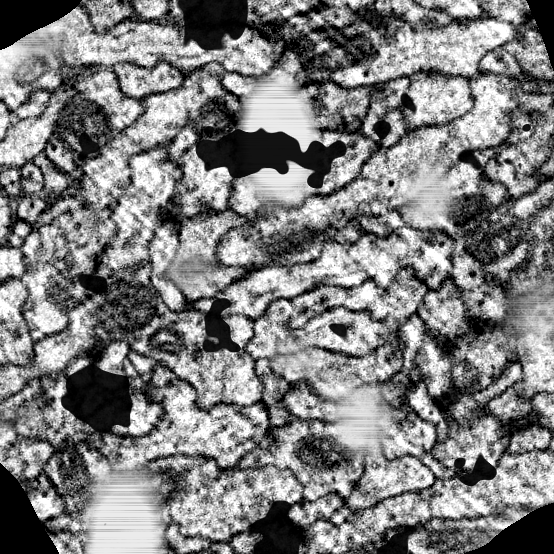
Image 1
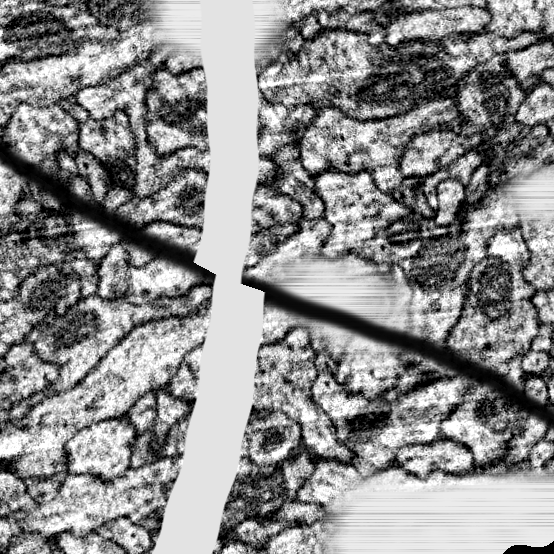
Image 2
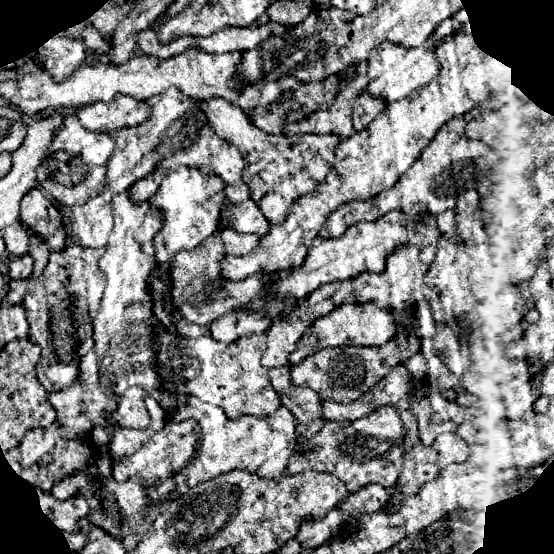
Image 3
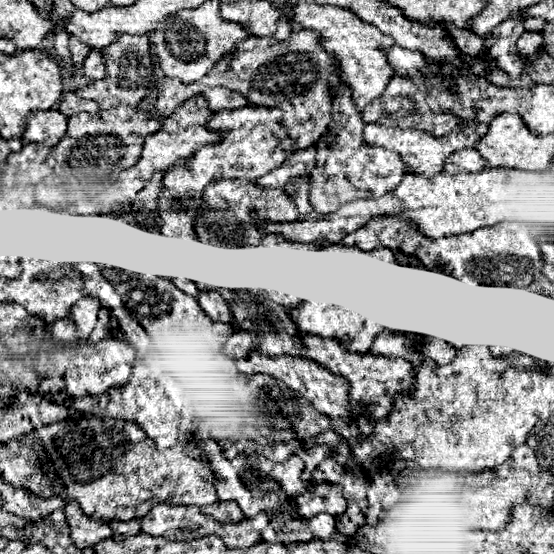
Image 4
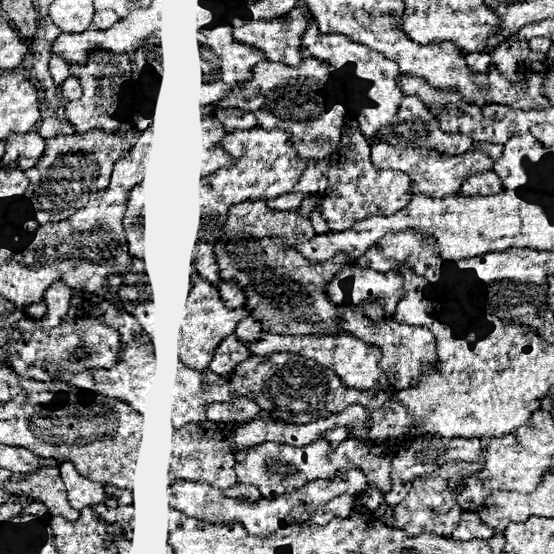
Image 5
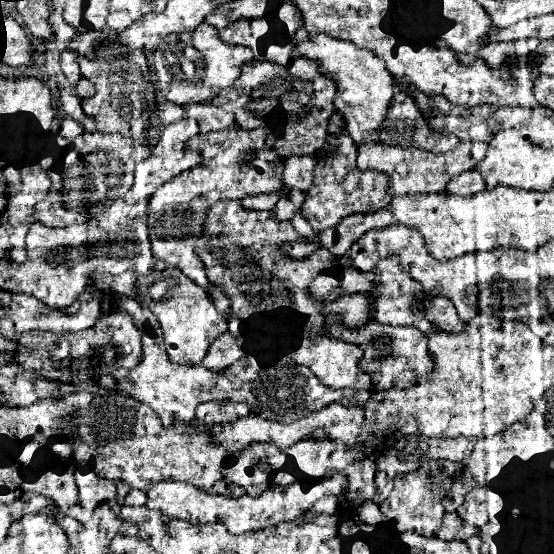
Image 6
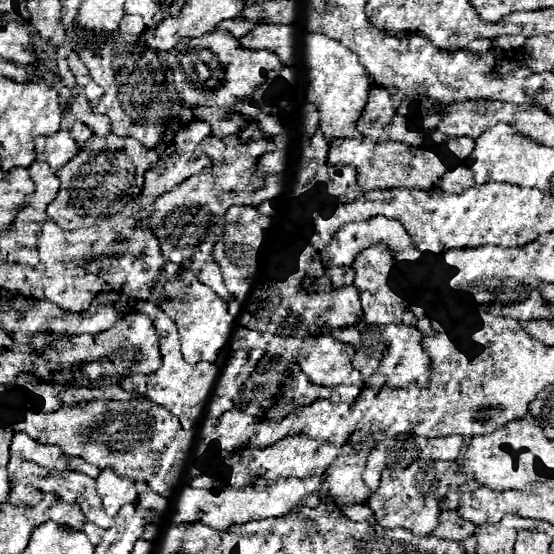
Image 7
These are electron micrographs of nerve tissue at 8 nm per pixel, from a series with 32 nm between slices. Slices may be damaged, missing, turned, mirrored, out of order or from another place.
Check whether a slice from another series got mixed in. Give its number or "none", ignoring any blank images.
none

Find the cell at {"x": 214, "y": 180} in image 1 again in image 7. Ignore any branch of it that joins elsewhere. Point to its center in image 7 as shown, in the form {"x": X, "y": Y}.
{"x": 187, "y": 220}

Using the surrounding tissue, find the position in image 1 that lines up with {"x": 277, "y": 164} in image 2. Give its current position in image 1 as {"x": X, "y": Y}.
{"x": 290, "y": 412}

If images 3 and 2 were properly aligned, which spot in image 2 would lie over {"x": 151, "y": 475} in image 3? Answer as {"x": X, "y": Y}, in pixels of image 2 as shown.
{"x": 446, "y": 131}

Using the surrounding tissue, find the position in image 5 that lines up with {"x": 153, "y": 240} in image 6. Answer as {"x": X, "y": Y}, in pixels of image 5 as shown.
{"x": 128, "y": 239}

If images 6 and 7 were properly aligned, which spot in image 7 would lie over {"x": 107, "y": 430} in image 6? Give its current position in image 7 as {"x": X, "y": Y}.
{"x": 127, "y": 435}

